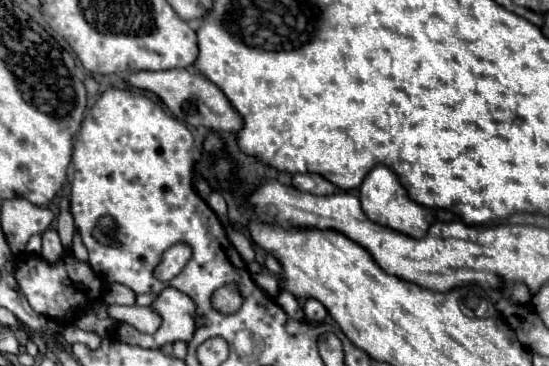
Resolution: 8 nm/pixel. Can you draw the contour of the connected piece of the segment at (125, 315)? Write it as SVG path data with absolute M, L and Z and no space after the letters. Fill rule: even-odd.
M109 306L109 316L135 326L139 332L153 334L161 326L161 316L153 308L143 306Z

